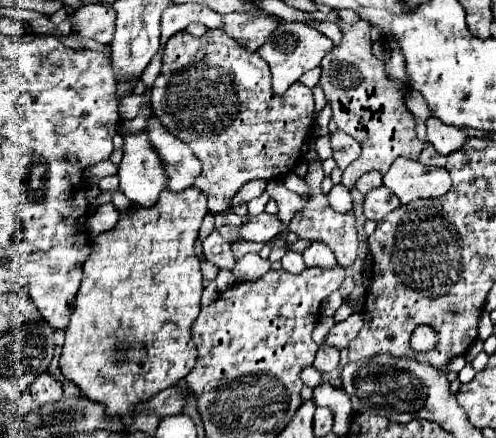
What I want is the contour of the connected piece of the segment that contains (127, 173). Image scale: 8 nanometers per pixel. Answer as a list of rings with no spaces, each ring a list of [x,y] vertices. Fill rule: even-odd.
[[[146,131],[138,133],[124,133],[124,157],[118,167],[118,179],[120,179],[120,191],[136,205],[150,207],[154,201],[158,201],[160,193],[166,189],[168,173],[162,167],[162,159],[156,153],[154,145],[150,145],[150,139],[146,137]]]

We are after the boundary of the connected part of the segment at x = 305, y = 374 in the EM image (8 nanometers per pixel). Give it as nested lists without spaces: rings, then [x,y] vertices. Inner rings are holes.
[[[308,367],[308,369],[302,371],[302,381],[304,381],[306,387],[312,387],[314,389],[320,383],[320,377],[322,377],[320,371],[316,371],[314,367]]]

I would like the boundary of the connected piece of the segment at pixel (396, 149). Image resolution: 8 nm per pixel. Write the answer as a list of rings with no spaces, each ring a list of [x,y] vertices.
[[[334,9],[334,13],[338,17],[342,41],[334,45],[320,63],[320,87],[332,105],[336,127],[362,146],[360,157],[342,175],[342,185],[352,189],[358,177],[370,171],[386,173],[398,157],[418,159],[418,153],[422,153],[422,145],[426,143],[416,137],[416,123],[406,107],[406,83],[390,79],[386,63],[372,55],[370,23],[362,21],[358,13],[350,13],[350,9]]]

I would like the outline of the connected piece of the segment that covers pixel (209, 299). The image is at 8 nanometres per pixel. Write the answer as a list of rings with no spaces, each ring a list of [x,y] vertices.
[[[210,281],[206,287],[204,287],[204,293],[202,293],[202,307],[208,307],[210,303],[214,303],[218,299],[218,287],[214,281]]]

